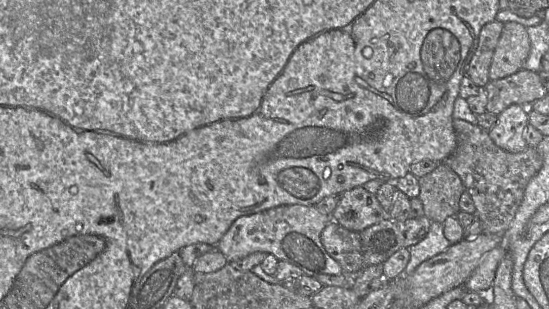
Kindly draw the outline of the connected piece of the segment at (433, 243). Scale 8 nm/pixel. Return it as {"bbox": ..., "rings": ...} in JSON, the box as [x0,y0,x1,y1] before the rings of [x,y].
{"bbox":[403,221,450,275],"rings":[[[432,221],[425,237],[409,247],[410,258],[403,275],[410,275],[420,263],[443,252],[450,245],[443,233],[443,224]]]}

